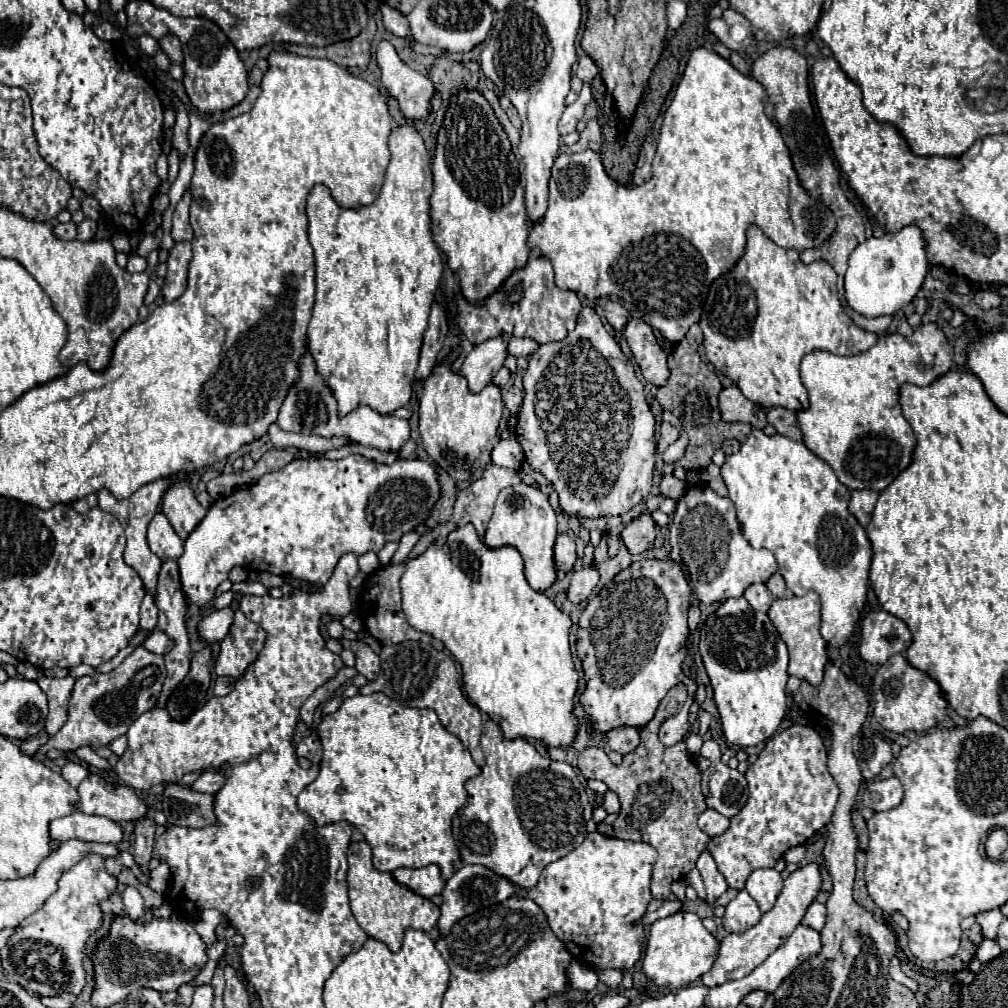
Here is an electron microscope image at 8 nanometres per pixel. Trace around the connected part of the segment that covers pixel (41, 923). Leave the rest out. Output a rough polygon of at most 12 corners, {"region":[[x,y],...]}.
{"region":[[87,853],[1,949],[37,997],[79,995],[87,939],[117,891]]}

